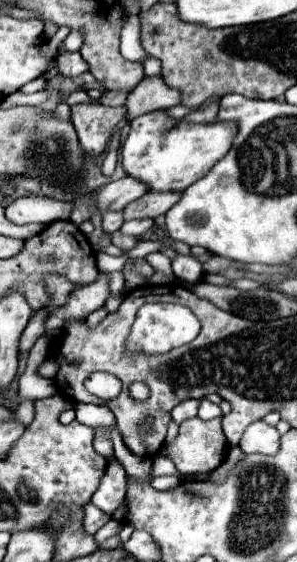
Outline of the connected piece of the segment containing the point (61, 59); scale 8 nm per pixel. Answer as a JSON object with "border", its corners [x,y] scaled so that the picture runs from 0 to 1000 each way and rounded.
{"border":[[[205,94],[192,101],[192,116],[199,116],[199,130],[219,137],[259,137],[300,123],[300,116],[279,109],[266,94]]]}

